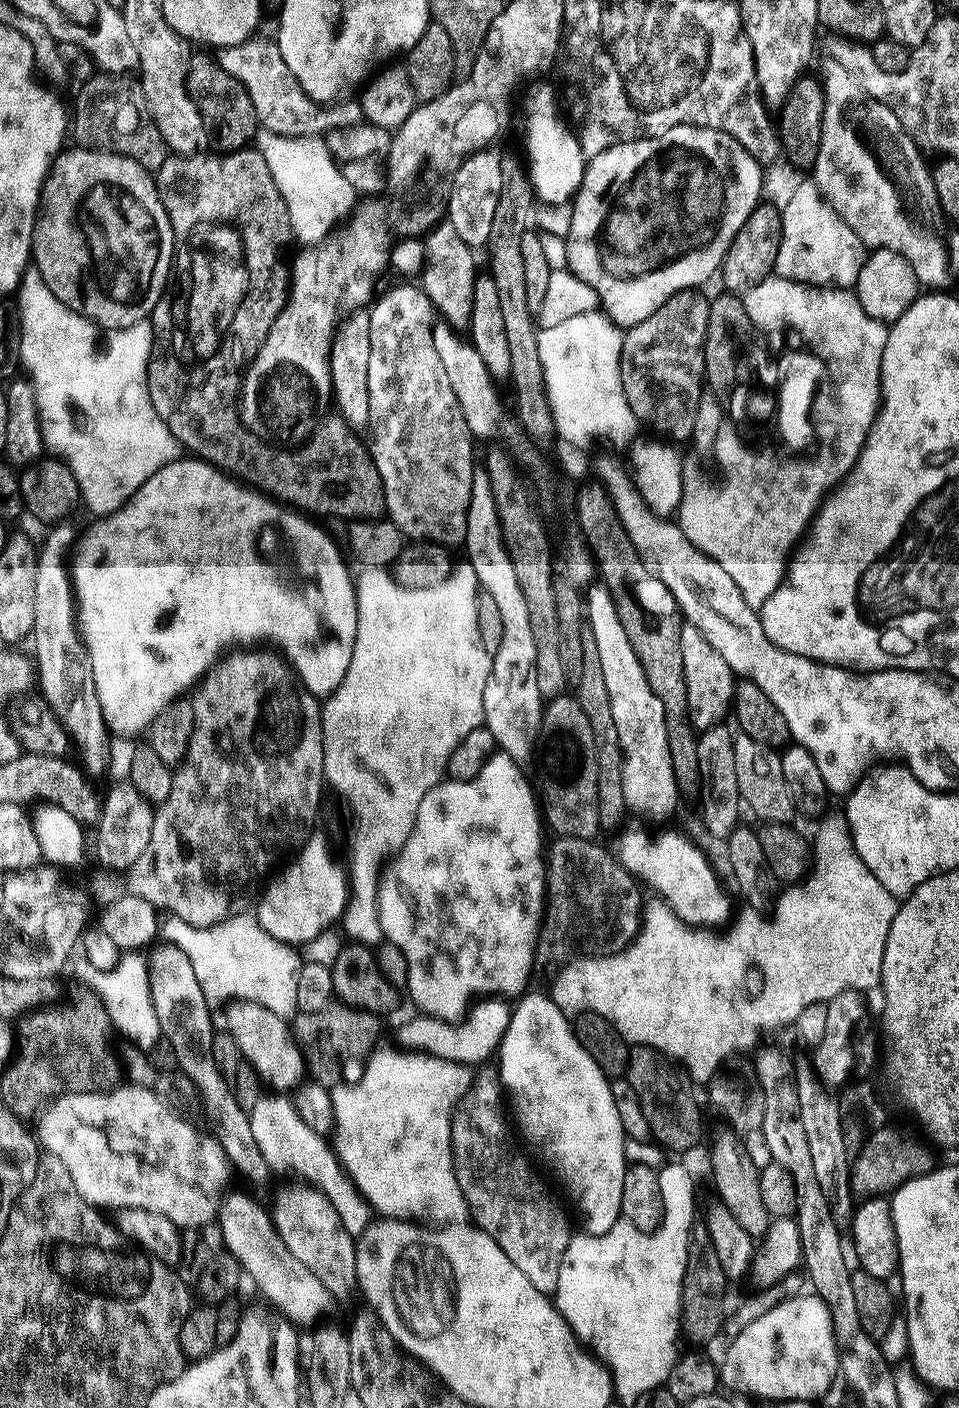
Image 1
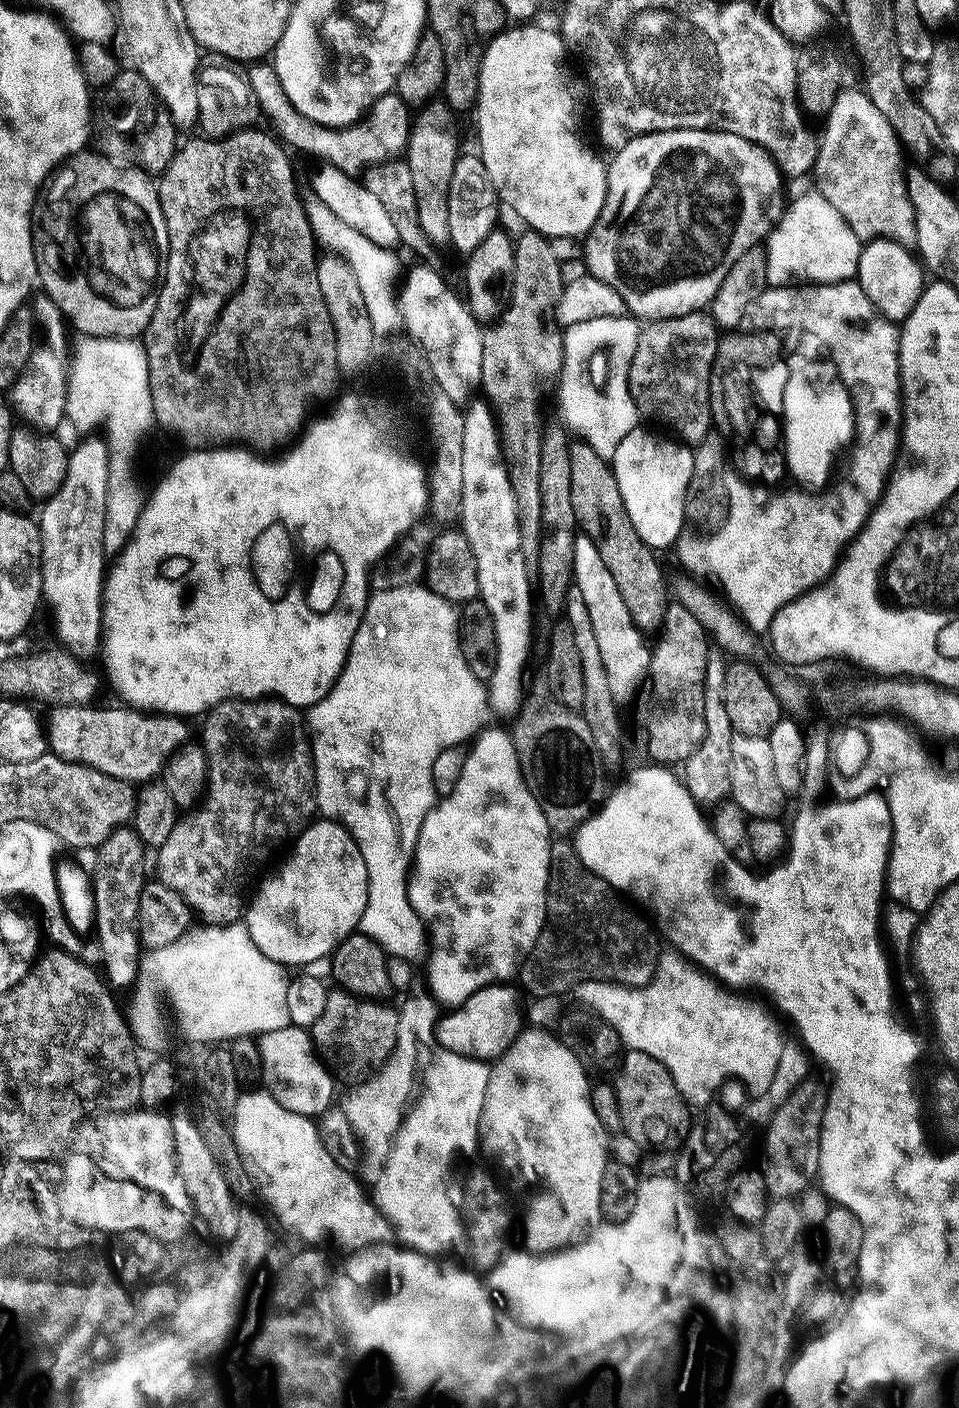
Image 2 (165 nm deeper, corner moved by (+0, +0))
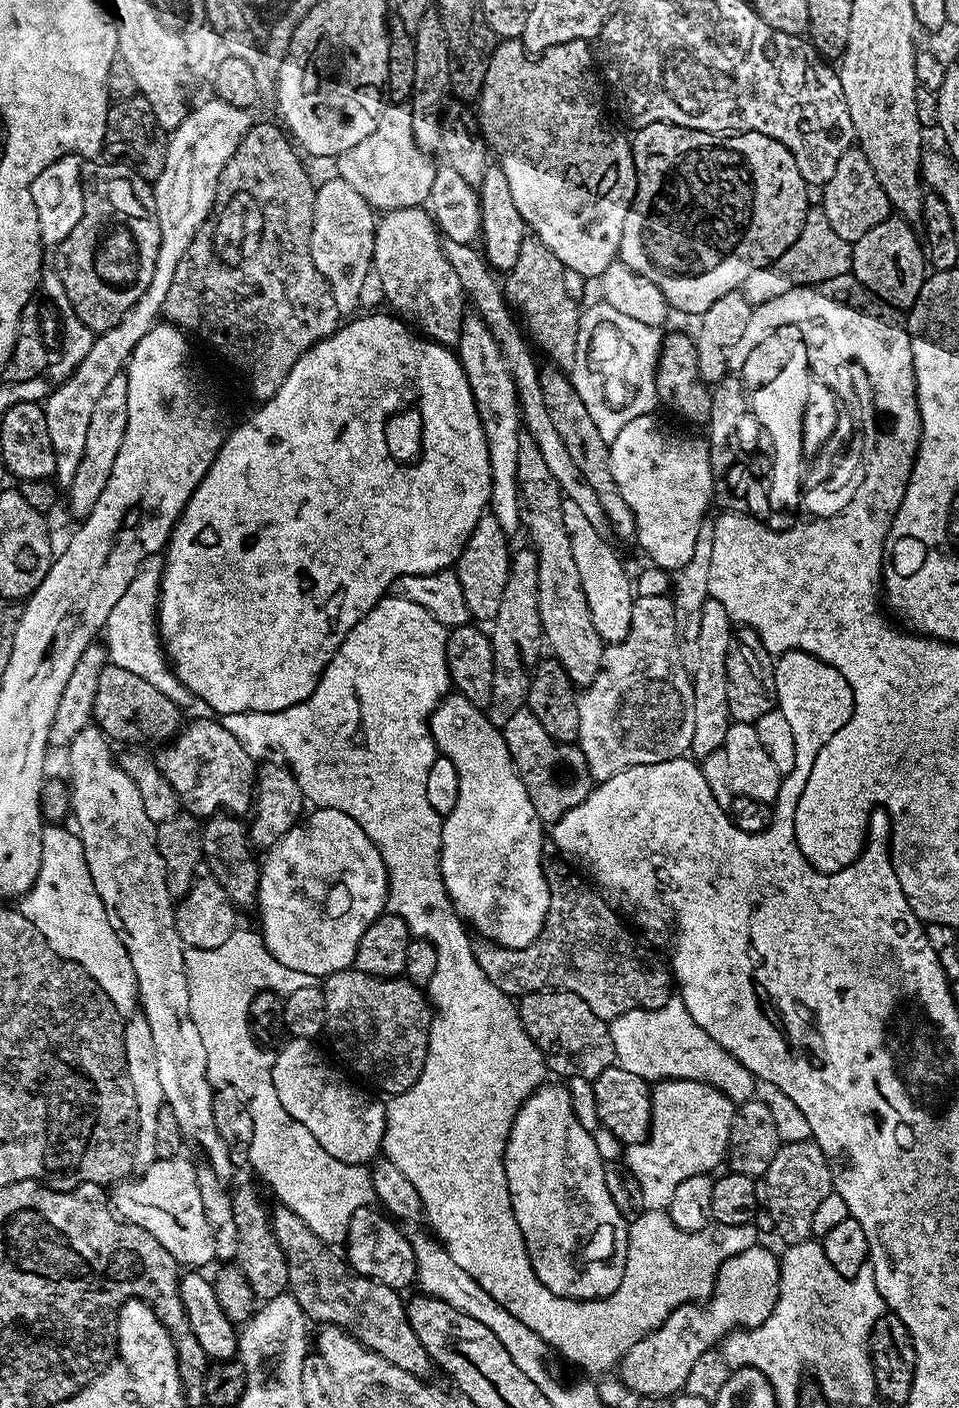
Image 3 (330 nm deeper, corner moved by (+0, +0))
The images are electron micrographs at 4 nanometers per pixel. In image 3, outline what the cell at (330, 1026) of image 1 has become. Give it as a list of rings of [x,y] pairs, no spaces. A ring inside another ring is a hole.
[[[355,967],[345,968],[342,972],[336,972],[332,976],[323,977],[322,989],[324,991],[324,1010],[323,1010],[323,1031],[332,1039],[332,1048],[361,1076],[364,1080],[369,1080],[376,1088],[388,1092],[389,1097],[398,1096],[405,1092],[422,1074],[426,1054],[428,1053],[428,1030],[432,1027],[434,1019],[433,1009],[430,1007],[430,1001],[421,989],[414,987],[407,978],[385,978],[382,976],[371,976],[365,972],[357,972]]]

